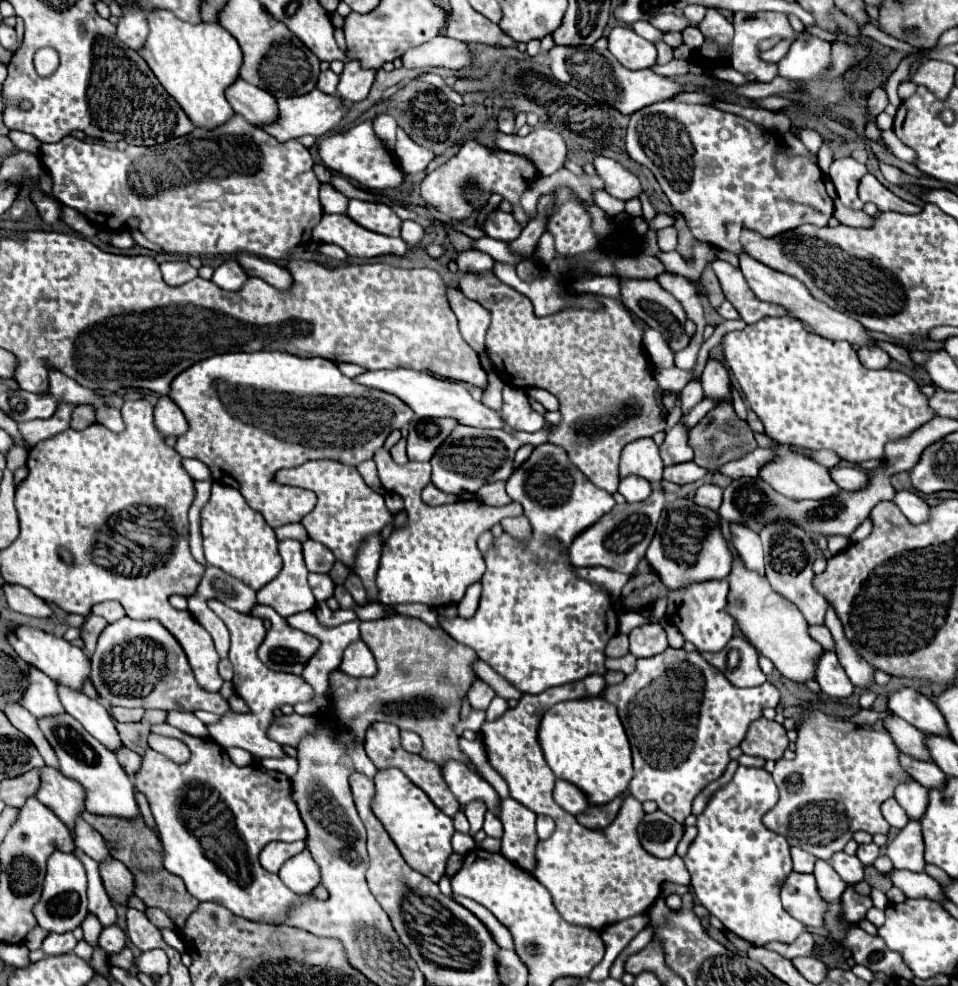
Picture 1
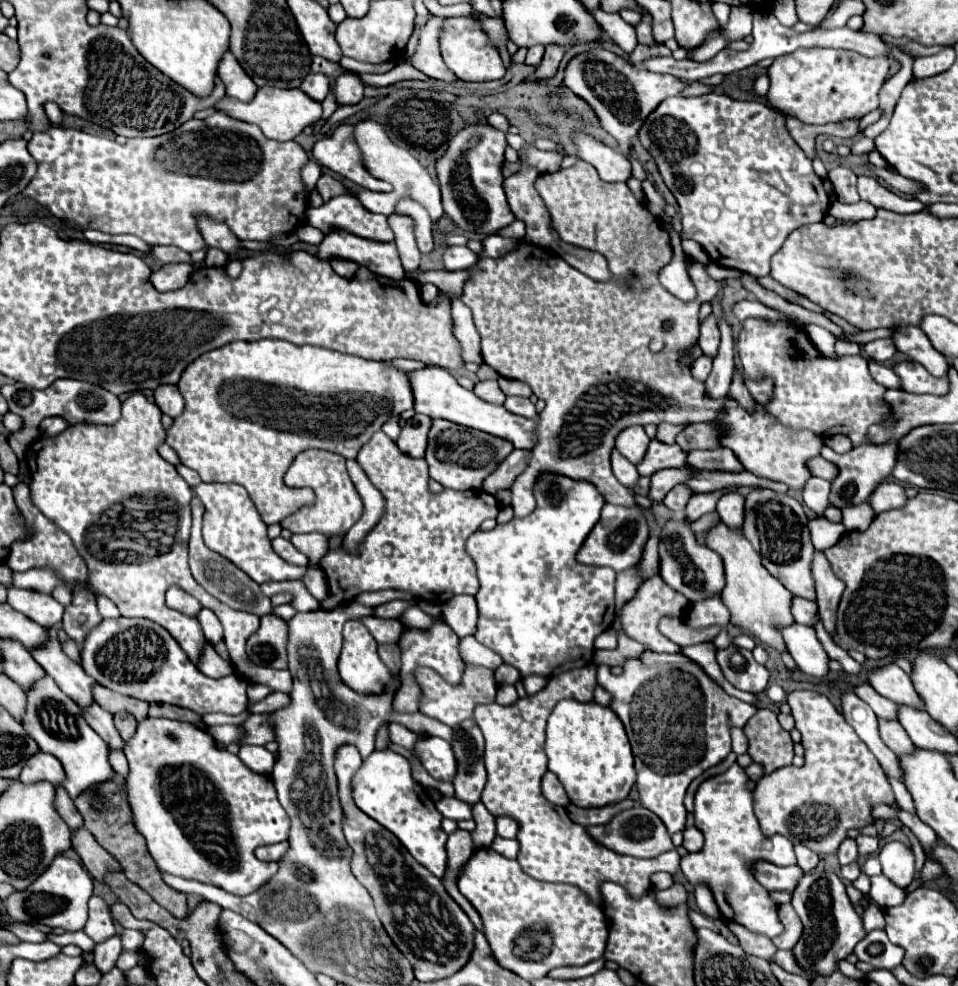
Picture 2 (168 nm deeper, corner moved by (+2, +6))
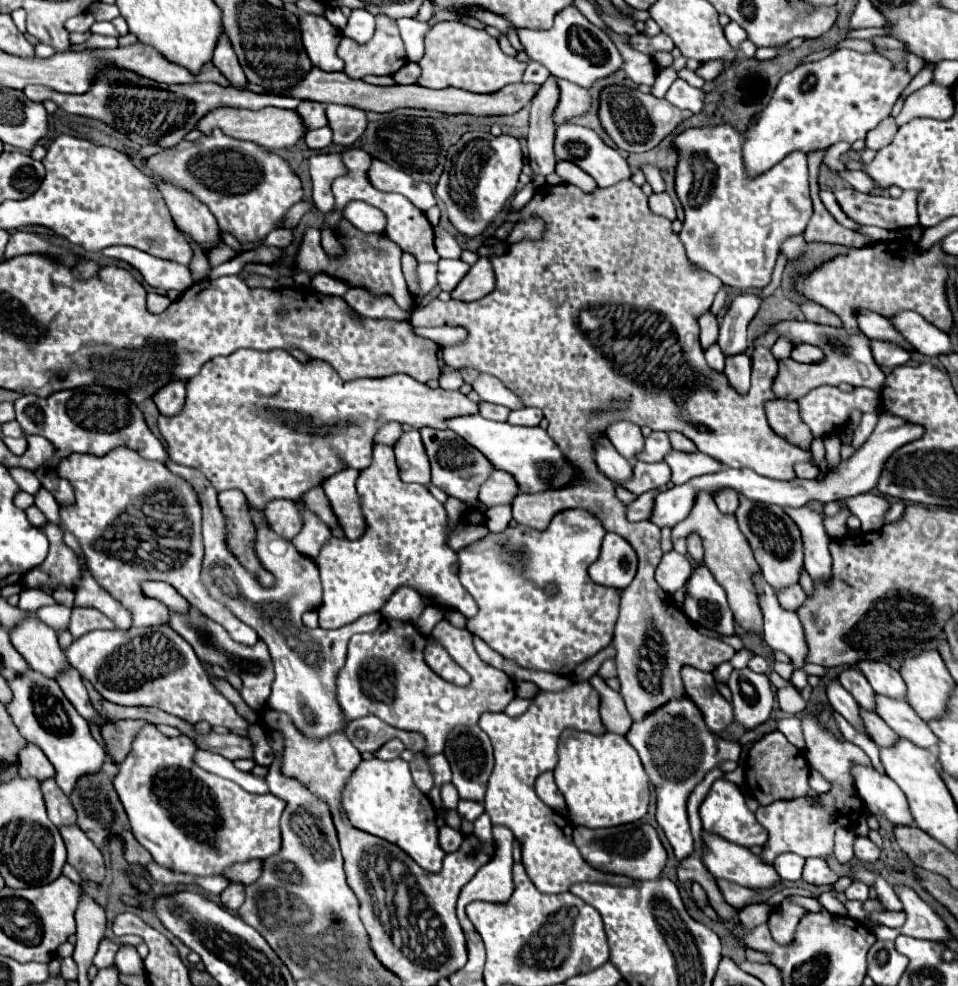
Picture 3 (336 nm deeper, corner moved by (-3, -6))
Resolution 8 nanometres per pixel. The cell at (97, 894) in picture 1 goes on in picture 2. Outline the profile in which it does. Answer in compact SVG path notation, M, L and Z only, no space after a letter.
M92 895L90 901L88 901L88 907L90 907L90 917L88 917L88 923L84 927L84 933L94 943L100 943L102 939L108 939L110 935L116 935L114 919L110 915L110 907L106 905L106 901L102 897Z

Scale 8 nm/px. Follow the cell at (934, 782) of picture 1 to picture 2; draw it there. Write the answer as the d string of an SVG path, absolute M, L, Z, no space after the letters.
M880 721L880 737L896 755L910 755L916 751L908 733L900 723L882 723Z

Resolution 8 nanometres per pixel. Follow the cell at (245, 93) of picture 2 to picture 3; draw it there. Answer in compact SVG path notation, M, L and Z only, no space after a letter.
M225 33L219 37L219 43L217 43L215 51L213 51L211 61L213 61L213 59L215 59L215 67L217 67L235 87L245 89L247 79L245 79L245 75L243 75L243 69L241 69L241 65L239 65L239 61L237 61L237 55L235 55L235 51L233 51L233 47L231 47L231 43L229 43L229 39L227 39Z

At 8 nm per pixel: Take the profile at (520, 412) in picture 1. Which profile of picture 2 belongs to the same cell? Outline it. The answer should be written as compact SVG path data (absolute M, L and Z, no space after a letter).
M506 397L504 407L510 413L516 413L516 415L522 415L522 417L528 417L528 419L536 419L536 415L538 415L534 403L526 397Z

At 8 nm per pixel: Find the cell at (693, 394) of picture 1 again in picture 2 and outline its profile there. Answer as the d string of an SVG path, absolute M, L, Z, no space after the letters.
M702 355L702 357L694 363L694 367L692 367L692 377L694 377L696 381L704 383L706 377L710 375L710 367L712 367L712 359L706 359L706 355Z

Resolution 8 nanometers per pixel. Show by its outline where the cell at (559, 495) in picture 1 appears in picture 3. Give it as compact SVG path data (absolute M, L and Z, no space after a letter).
M561 511L543 531L531 527L513 531L513 527L507 527L501 533L487 533L483 539L463 547L457 553L459 581L479 607L477 615L467 619L467 631L483 639L505 659L515 659L521 667L559 673L563 677L571 677L579 663L605 649L613 639L619 595L611 587L593 583L587 575L587 567L599 557L605 531L585 513L587 511Z

